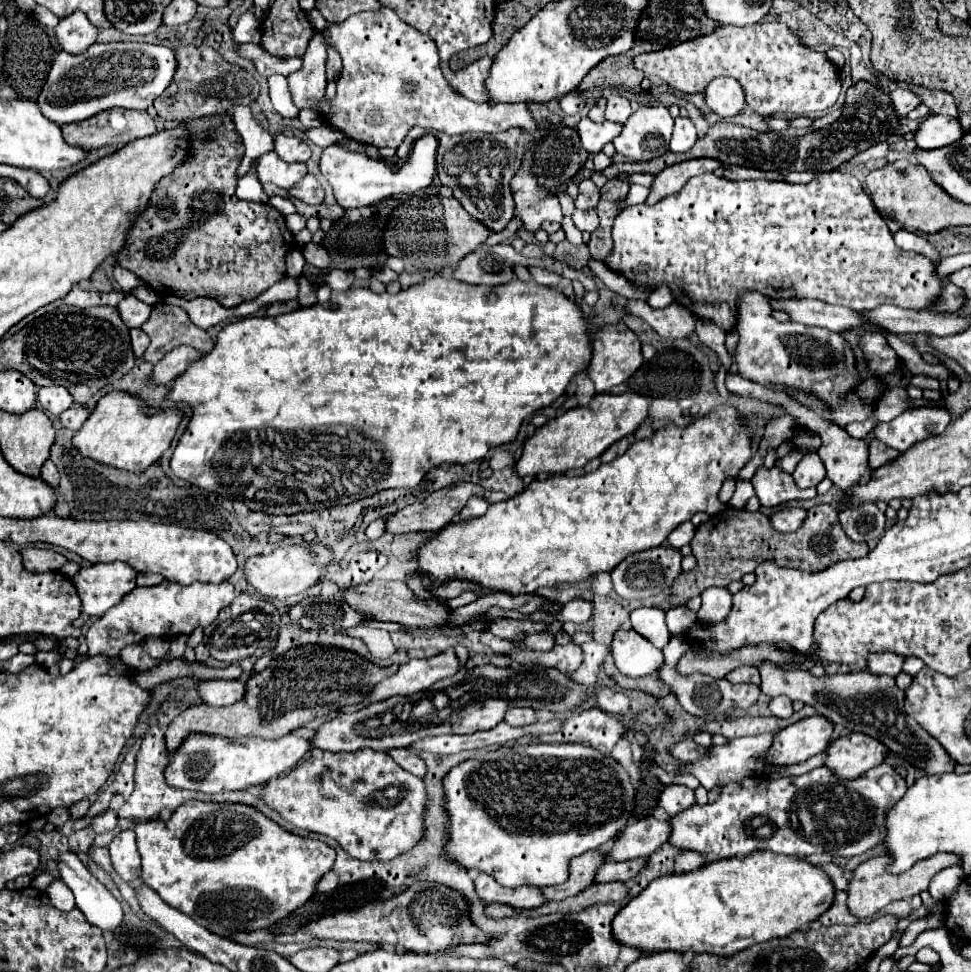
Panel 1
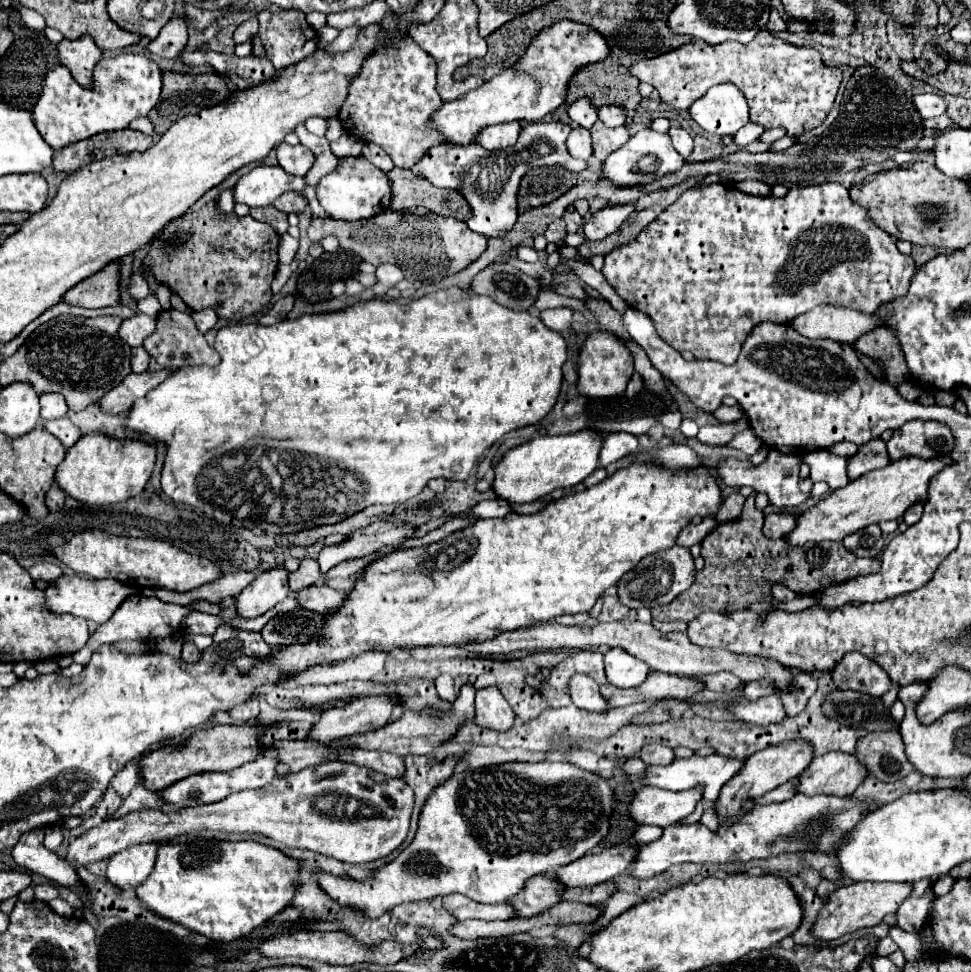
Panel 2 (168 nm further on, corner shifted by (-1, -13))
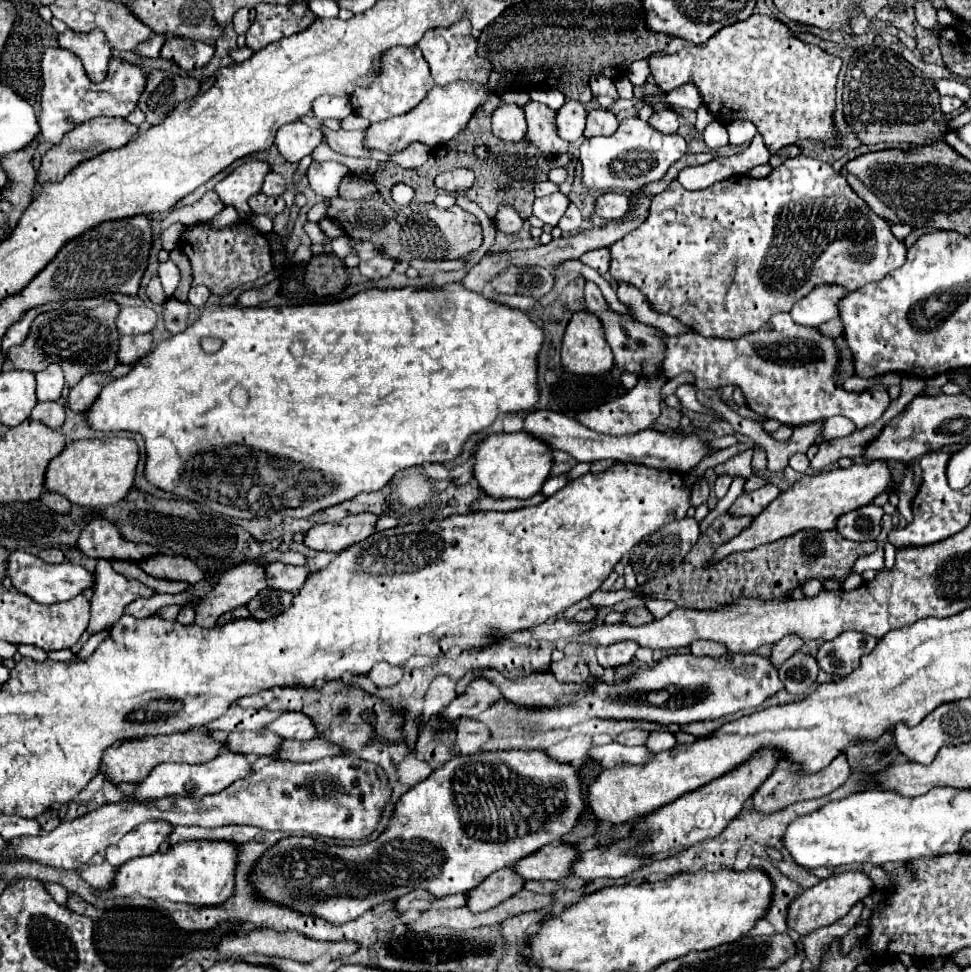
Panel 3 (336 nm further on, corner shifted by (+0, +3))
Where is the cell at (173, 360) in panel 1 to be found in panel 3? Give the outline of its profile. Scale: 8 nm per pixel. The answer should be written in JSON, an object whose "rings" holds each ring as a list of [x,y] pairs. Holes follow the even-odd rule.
{"rings":[[[117,364],[113,372],[103,372],[103,374],[91,374],[85,376],[75,388],[71,388],[69,392],[69,408],[73,408],[75,412],[87,412],[93,402],[99,398],[101,390],[115,378],[127,376],[133,368],[127,364]]]}

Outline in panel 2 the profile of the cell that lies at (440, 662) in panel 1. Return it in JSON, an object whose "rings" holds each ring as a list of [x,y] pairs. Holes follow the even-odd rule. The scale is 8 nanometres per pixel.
{"rings":[[[366,696],[356,698],[344,706],[326,710],[312,726],[306,740],[332,744],[334,740],[348,738],[360,732],[382,728],[390,720],[390,712],[398,706],[394,696]]]}

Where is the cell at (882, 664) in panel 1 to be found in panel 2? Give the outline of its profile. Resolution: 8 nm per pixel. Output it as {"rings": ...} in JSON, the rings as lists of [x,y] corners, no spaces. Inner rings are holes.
{"rings":[[[848,652],[836,668],[832,668],[832,680],[838,690],[854,690],[870,696],[884,696],[890,688],[890,676],[876,664],[876,660],[868,660],[868,656],[860,656],[860,652]]]}

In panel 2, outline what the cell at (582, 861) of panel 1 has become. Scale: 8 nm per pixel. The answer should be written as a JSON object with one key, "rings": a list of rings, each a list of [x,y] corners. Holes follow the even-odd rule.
{"rings":[[[532,876],[532,880],[524,884],[524,892],[518,892],[512,896],[512,900],[506,902],[516,908],[516,916],[536,916],[546,908],[558,904],[562,900],[562,890],[564,888],[554,878]]]}

